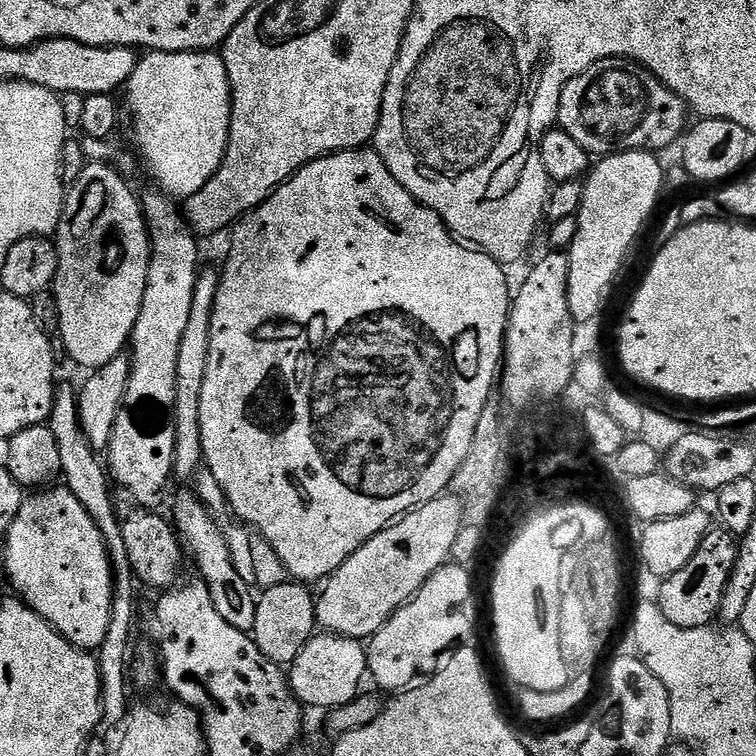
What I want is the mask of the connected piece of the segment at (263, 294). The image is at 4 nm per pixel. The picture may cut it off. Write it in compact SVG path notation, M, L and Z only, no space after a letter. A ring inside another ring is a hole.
M367 147L357 148L351 152L333 152L330 156L323 156L314 162L310 162L302 170L298 170L284 185L258 205L252 212L246 213L242 219L231 229L232 249L228 252L228 261L220 272L220 285L218 286L218 298L214 302L214 314L210 322L210 358L206 362L206 382L202 382L202 414L200 425L202 426L202 450L204 451L203 463L207 471L218 478L218 486L226 494L230 502L232 512L249 529L255 530L259 535L274 546L274 554L282 558L289 577L296 582L323 582L350 558L350 554L358 551L365 542L374 538L389 524L406 512L417 508L419 504L430 502L436 496L445 495L450 485L455 481L460 467L466 462L466 458L472 449L472 443L476 440L476 434L480 431L480 420L486 414L484 408L488 399L492 396L492 387L497 387L498 373L502 368L504 359L504 331L508 328L508 313L510 311L510 296L508 300L508 276L499 262L488 255L487 252L477 250L467 243L461 242L453 236L444 224L444 219L434 210L430 210L425 204L419 204L411 194L386 170L386 162L374 150Z

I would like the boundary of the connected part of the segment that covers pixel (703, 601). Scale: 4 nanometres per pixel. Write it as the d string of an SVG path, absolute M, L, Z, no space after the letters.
M710 531L698 546L697 552L686 562L686 566L665 579L660 585L658 593L660 609L670 622L674 622L674 626L707 628L717 619L722 594L730 582L732 571L736 565L736 549L738 547L731 532L719 531Z

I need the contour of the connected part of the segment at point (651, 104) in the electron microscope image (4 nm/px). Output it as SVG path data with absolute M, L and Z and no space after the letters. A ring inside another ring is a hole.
M617 58L598 62L569 80L560 95L558 124L585 152L603 158L615 152L668 148L685 135L688 116L688 105L653 72L627 58Z

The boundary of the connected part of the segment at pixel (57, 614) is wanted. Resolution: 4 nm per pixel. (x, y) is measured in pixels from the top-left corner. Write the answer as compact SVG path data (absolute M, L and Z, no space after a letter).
M49 487L29 495L18 510L18 518L3 537L4 572L12 583L17 597L33 608L44 621L56 629L59 636L66 637L75 648L98 650L110 627L110 602L112 601L112 571L106 554L106 546L94 518L86 514L82 502L66 487Z

